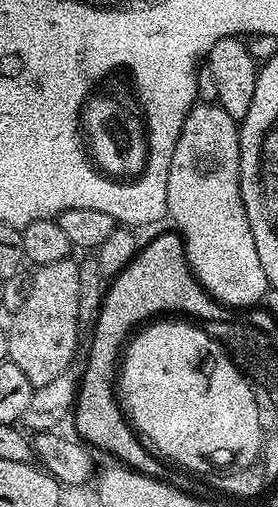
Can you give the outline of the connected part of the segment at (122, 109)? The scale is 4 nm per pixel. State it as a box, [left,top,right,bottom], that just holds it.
[79,68,151,186]

